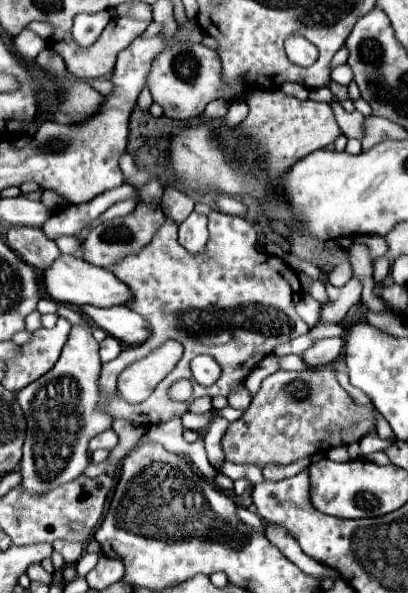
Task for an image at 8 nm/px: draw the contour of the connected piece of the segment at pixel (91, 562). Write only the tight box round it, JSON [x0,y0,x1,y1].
[75,552,101,576]

